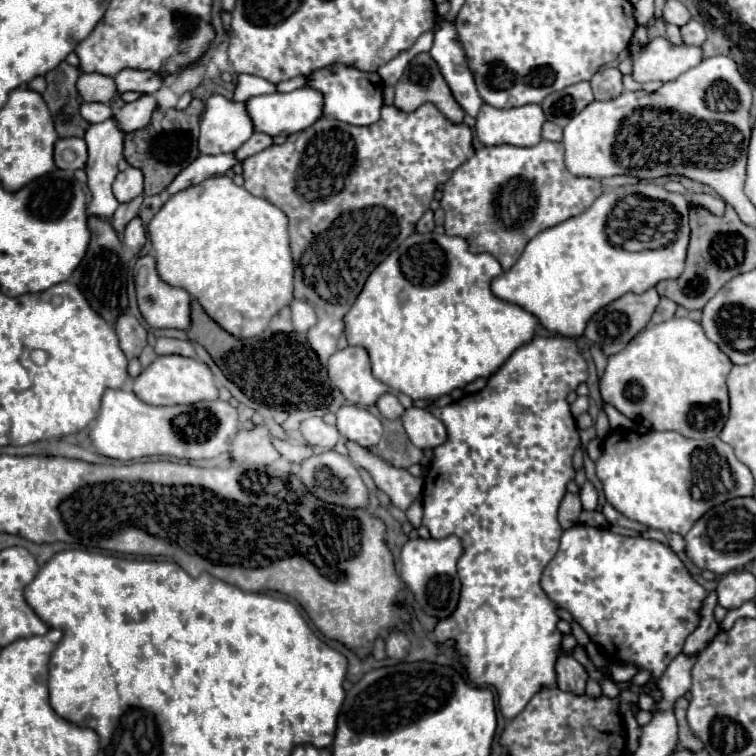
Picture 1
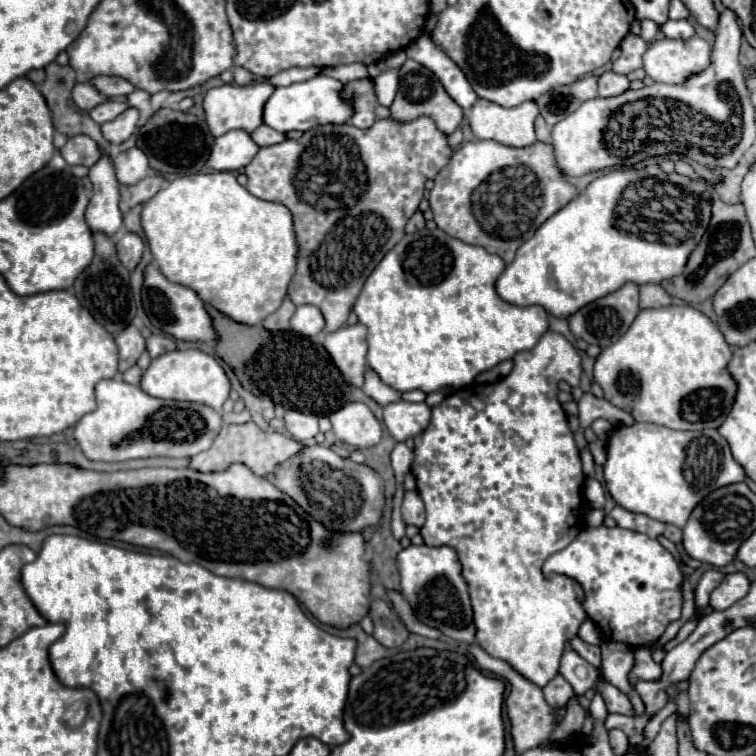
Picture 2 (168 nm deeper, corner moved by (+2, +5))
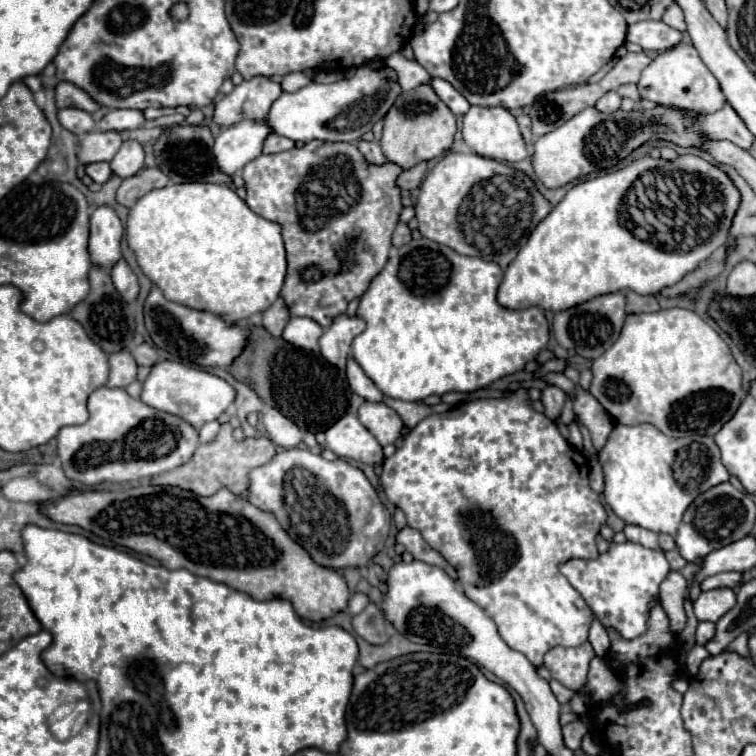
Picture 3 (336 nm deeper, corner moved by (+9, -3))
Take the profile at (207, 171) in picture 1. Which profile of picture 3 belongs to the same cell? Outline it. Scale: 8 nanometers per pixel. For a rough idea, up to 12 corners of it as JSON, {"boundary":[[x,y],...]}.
{"boundary":[[241,121],[219,133],[213,155],[233,175],[261,155],[265,121]]}

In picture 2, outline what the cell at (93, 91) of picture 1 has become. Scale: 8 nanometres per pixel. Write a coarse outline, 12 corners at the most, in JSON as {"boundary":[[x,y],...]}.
{"boundary":[[76,83],[72,101],[84,113],[104,103],[90,83]]}

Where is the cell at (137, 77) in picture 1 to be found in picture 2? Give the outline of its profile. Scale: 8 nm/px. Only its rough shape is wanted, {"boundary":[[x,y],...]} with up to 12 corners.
{"boundary":[[92,77],[88,81],[98,93],[110,97],[130,95],[126,79]]}

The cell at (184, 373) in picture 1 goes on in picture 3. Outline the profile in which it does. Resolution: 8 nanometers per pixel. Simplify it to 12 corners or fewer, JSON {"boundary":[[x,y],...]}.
{"boundary":[[179,361],[151,367],[141,401],[193,427],[235,399],[217,375]]}

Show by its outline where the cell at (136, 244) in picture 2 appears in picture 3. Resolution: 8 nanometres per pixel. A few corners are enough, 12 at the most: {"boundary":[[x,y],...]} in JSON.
{"boundary":[[125,259],[111,267],[113,285],[129,303],[139,293],[137,275]]}

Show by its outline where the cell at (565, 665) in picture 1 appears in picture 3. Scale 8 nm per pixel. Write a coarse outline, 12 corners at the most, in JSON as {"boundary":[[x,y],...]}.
{"boundary":[[581,721],[565,725],[563,743],[571,751],[579,749],[587,733]]}

